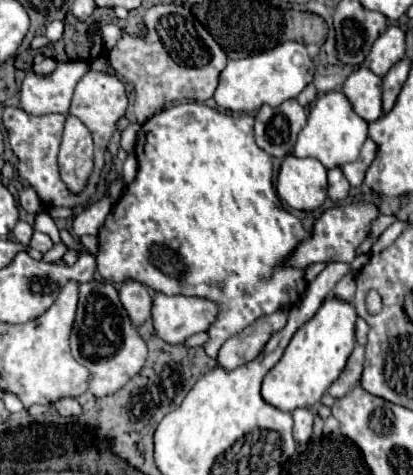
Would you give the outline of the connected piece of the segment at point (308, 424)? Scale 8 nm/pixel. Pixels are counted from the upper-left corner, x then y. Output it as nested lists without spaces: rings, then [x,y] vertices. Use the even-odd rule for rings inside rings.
[[[297,408],[291,412],[295,418],[295,426],[293,426],[293,436],[299,444],[307,444],[307,440],[311,438],[313,432],[313,410],[311,408]]]

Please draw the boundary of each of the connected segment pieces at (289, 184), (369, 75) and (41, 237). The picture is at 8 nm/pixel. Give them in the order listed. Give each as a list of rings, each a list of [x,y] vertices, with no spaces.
[[[285,156],[277,176],[277,194],[291,208],[319,208],[327,198],[327,168],[315,158]]]
[[[361,66],[345,80],[341,88],[343,92],[347,92],[347,98],[351,100],[355,112],[367,122],[373,122],[383,114],[381,84],[383,84],[381,76]]]
[[[35,230],[35,232],[33,232],[33,238],[31,238],[31,242],[29,242],[29,246],[35,248],[35,250],[39,250],[39,252],[47,252],[47,250],[53,246],[53,242],[51,242],[51,238],[49,238],[47,234]]]

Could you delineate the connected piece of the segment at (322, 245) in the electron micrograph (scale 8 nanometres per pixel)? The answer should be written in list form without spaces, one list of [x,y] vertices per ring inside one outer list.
[[[353,202],[347,206],[335,206],[325,210],[313,226],[313,232],[309,238],[305,238],[285,260],[285,266],[291,268],[307,268],[315,262],[351,262],[357,254],[359,246],[371,232],[371,224],[379,216],[379,208],[373,202]]]

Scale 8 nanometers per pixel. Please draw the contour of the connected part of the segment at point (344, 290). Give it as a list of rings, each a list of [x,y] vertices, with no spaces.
[[[351,274],[343,276],[343,278],[337,282],[337,286],[333,288],[333,294],[335,294],[337,298],[341,298],[341,300],[351,302],[351,300],[353,300],[353,294],[355,294],[355,280],[353,280],[353,276],[351,276]]]

